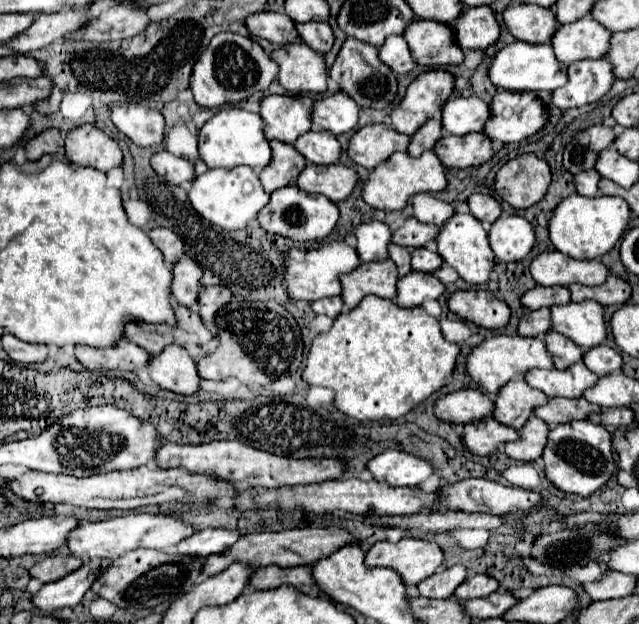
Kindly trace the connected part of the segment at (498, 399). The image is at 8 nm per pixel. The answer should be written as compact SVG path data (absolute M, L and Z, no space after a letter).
M521 376L521 378L511 380L511 384L507 384L507 388L499 392L499 396L495 396L493 418L519 432L529 420L529 416L533 414L533 410L547 402L549 398L541 390L531 388Z

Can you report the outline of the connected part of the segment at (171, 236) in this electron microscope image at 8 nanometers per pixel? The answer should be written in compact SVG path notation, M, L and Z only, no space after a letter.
M155 228L149 232L149 238L153 240L155 246L161 248L165 260L169 266L175 266L177 260L183 256L183 240L169 228Z

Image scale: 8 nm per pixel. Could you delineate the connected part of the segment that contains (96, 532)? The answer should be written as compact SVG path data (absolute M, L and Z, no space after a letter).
M129 514L129 516L115 516L105 518L99 522L83 522L73 532L69 532L65 550L73 556L87 554L89 558L107 558L113 560L115 556L123 556L135 548L155 548L155 550L169 550L175 548L183 538L191 536L195 530L187 528L187 524L179 524L173 516L163 514Z

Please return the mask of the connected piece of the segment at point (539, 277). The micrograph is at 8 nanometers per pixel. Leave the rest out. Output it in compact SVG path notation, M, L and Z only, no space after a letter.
M551 250L551 252L541 252L533 262L531 262L531 274L537 284L541 286L569 286L569 284L583 284L583 286L601 286L609 278L609 270L605 264L599 260L571 260L569 256Z

